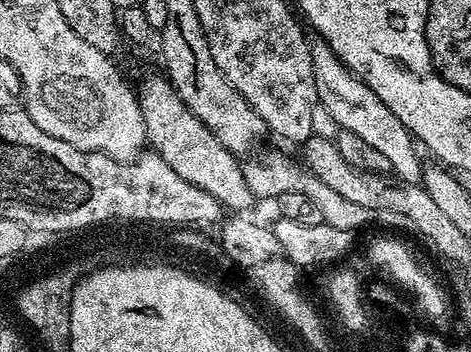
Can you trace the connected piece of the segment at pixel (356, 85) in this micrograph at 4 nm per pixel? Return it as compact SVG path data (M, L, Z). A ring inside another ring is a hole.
M316 37L311 40L312 48L310 57L314 65L314 85L319 106L324 107L338 121L341 131L355 133L362 137L370 149L378 149L378 153L384 154L392 166L391 174L397 179L407 183L420 183L422 179L422 162L416 156L417 140L412 134L382 105L382 101L362 80L351 71L330 49L330 45L323 39Z

